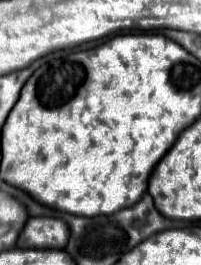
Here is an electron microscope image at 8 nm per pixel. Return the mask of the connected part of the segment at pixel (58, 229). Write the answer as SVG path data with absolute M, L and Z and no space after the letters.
M31 217L23 227L17 247L21 249L63 249L67 245L67 223L59 217Z

